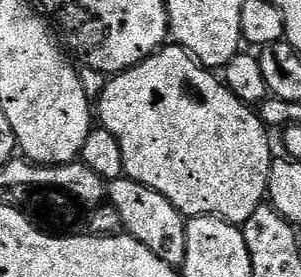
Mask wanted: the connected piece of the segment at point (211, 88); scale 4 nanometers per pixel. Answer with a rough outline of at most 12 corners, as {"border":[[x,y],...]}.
{"border":[[171,42],[97,120],[187,218],[264,203],[269,129]]}

